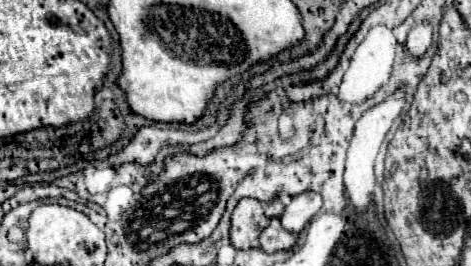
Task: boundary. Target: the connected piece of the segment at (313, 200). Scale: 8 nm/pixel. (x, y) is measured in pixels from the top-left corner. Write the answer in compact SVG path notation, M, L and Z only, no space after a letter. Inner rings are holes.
M303 192L291 198L291 202L285 206L285 212L281 216L281 226L293 234L299 234L305 228L305 224L319 212L321 206L323 200L319 194Z

